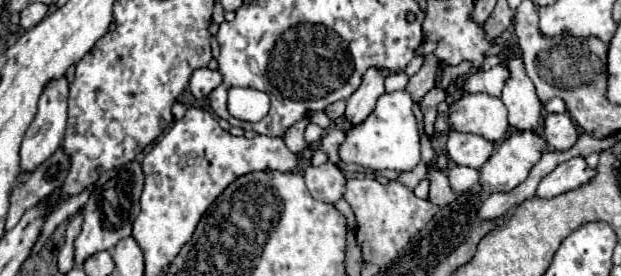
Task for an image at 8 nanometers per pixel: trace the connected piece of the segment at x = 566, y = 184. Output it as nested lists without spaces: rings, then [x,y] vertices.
[[[582,156],[570,158],[568,162],[562,162],[556,170],[552,170],[548,176],[544,176],[538,184],[536,196],[538,198],[554,198],[560,194],[566,194],[570,190],[576,190],[584,184],[588,184],[596,176],[596,168],[590,168]]]

